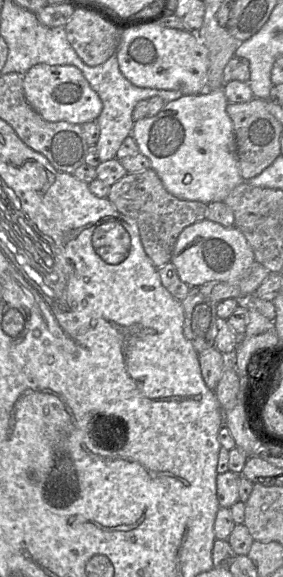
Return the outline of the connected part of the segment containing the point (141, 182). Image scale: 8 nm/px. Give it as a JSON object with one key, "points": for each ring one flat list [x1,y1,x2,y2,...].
{"points":[[151,168,127,173,110,186,107,199,119,213,136,222,144,251,157,269,170,262,180,232,206,218,205,203,175,197,164,188,160,178]]}

